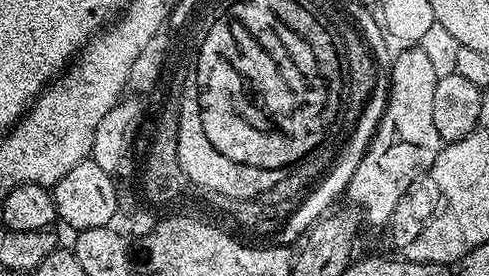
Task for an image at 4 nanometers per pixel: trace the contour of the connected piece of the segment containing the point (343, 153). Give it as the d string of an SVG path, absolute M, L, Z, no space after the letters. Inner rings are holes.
M379 71L375 75L375 86L371 92L371 98L363 106L363 112L356 123L355 128L350 133L345 144L338 152L333 164L327 169L325 175L319 177L317 184L303 197L299 202L298 208L295 208L287 220L278 229L277 241L280 245L288 247L294 246L310 230L311 226L324 216L332 208L331 205L338 197L342 198L347 192L349 179L353 179L353 171L357 171L357 163L365 155L365 151L370 147L372 139L375 138L375 132L379 126L379 120L383 118L383 112L387 106L387 94L389 92L389 77L386 72Z

